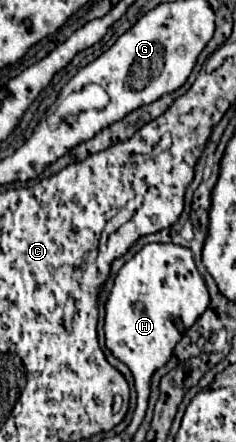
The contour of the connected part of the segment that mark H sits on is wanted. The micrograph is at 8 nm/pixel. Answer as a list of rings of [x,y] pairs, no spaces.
[[[147,244],[119,270],[105,302],[105,346],[131,370],[139,408],[147,408],[153,372],[167,364],[177,340],[183,336],[181,330],[193,326],[207,306],[205,280],[185,246]]]

